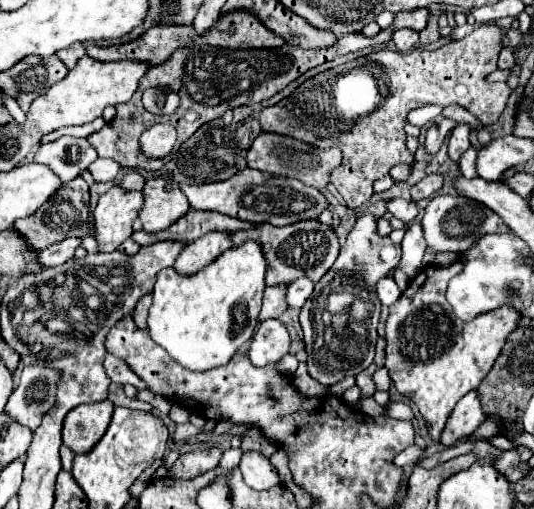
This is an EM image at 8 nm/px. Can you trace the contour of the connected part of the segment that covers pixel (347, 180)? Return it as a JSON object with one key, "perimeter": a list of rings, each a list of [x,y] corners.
{"perimeter":[[[481,25],[477,27],[471,35],[467,35],[461,41],[449,41],[447,45],[443,45],[437,51],[421,51],[421,49],[411,49],[407,53],[401,51],[391,51],[391,49],[383,49],[377,53],[371,53],[369,59],[373,61],[373,65],[383,65],[383,75],[389,77],[389,85],[385,89],[385,97],[383,97],[383,105],[379,105],[379,109],[375,109],[367,117],[359,117],[359,121],[355,121],[355,125],[343,125],[343,121],[339,121],[339,117],[331,117],[331,97],[327,97],[327,89],[331,89],[331,69],[307,79],[305,83],[301,83],[289,97],[281,99],[277,105],[265,107],[259,115],[259,123],[261,129],[265,133],[275,133],[275,119],[279,121],[277,125],[277,133],[279,135],[287,135],[287,137],[295,137],[299,141],[305,143],[313,143],[315,147],[339,147],[343,151],[343,163],[339,169],[335,169],[331,173],[331,183],[337,187],[337,191],[343,195],[347,209],[357,209],[363,203],[367,203],[373,195],[373,183],[381,177],[385,177],[389,173],[389,169],[397,163],[413,163],[415,157],[413,153],[409,153],[407,145],[405,145],[405,117],[407,117],[411,109],[417,107],[425,107],[425,105],[439,105],[447,107],[449,105],[458,104],[465,107],[469,113],[473,113],[483,125],[493,125],[501,111],[505,109],[505,103],[509,99],[511,89],[505,83],[487,83],[485,77],[497,69],[497,57],[501,51],[501,39],[503,39],[503,31],[497,25]]]}

